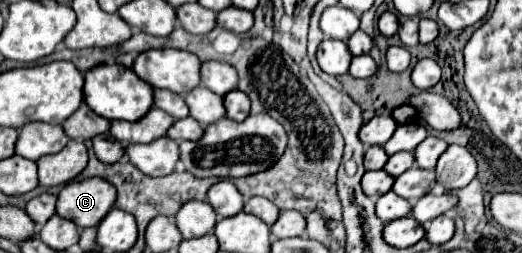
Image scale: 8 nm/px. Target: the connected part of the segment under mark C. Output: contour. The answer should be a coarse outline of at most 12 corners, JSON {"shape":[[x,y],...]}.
{"shape":[[102,178],[70,182],[56,212],[94,228],[114,208],[116,188]]}

